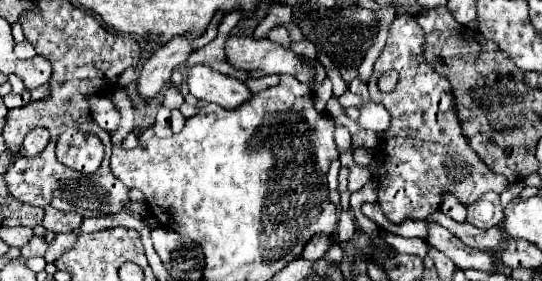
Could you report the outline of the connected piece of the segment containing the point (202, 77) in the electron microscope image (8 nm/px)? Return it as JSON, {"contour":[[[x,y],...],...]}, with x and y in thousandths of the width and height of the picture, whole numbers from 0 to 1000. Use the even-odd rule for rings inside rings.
{"contour":[[[358,231],[351,246],[347,317],[362,352],[399,367],[413,388],[432,388],[461,352],[461,324],[446,288],[410,267],[384,231]]]}

